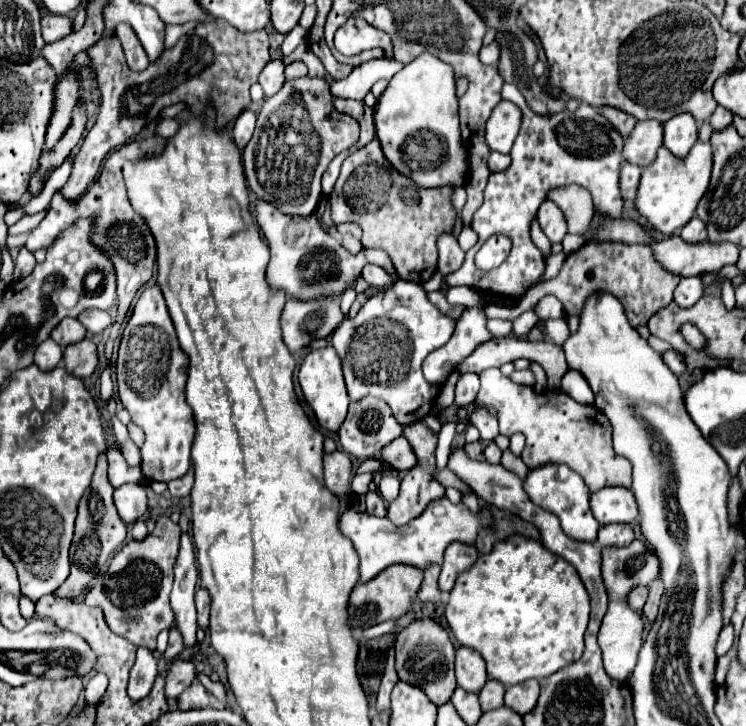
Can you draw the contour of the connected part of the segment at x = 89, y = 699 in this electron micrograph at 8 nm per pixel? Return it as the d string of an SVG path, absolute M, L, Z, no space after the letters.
M95 674L95 676L87 682L87 686L85 686L85 694L83 694L85 704L87 704L87 706L97 704L97 702L101 700L105 688L107 688L107 676L105 676L105 674Z

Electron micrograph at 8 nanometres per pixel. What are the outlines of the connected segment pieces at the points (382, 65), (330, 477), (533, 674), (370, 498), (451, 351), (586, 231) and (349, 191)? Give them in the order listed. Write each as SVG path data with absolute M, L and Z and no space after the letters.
M387 58L369 60L357 68L353 68L353 72L347 78L335 80L331 84L331 94L339 96L339 98L363 100L377 80L381 80L381 78L391 80L393 74L397 74L401 68L403 68L403 64L395 62L395 60L387 60Z
M335 450L333 454L325 454L323 464L325 464L327 488L337 496L351 494L351 478L353 478L351 458L345 452Z
M511 536L507 542L497 542L489 554L481 554L471 568L457 576L445 618L453 636L463 646L481 652L487 664L487 676L503 686L513 686L529 678L547 678L581 658L583 634L589 622L589 594L577 570L561 556L549 552L537 540Z
M367 492L365 500L367 500L367 512L369 514L373 514L373 516L385 516L387 514L385 500L379 496L379 492Z
M465 308L457 318L457 326L451 340L443 348L435 350L425 358L423 362L425 378L429 382L445 384L455 364L469 356L477 344L493 338L485 328L485 322L487 318L483 314L483 308Z
M575 184L555 188L553 192L549 192L549 200L553 200L563 210L571 234L585 236L587 242L593 240L591 224L593 224L595 208L593 208L591 196L585 188L575 186Z
M377 138L345 158L337 184L329 194L329 206L335 224L355 222L363 228L363 248L385 250L403 280L421 284L437 270L437 236L451 232L457 218L451 204L451 188L423 188L401 176L385 160Z

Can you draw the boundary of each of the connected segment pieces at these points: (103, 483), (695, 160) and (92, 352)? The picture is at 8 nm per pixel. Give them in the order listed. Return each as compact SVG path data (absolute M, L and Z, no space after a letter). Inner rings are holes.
M101 456L97 462L97 468L95 468L95 474L93 474L93 482L79 502L75 536L73 536L73 544L71 544L71 552L69 552L69 558L71 558L69 578L61 584L61 588L57 588L57 592L53 592L53 596L75 600L81 594L85 594L91 588L93 580L105 570L111 554L123 544L125 534L127 534L127 526L115 510L113 486L107 480L107 458Z
M695 142L691 152L679 160L675 158L665 146L659 148L657 158L653 164L643 168L637 196L635 196L635 210L639 212L641 218L647 220L647 224L653 230L663 232L665 236L671 236L679 232L689 218L693 218L697 202L705 194L709 186L709 176L711 176L711 144L709 142Z
M85 338L77 344L71 344L63 352L63 364L69 374L77 378L87 378L95 372L97 366L97 346L93 340Z

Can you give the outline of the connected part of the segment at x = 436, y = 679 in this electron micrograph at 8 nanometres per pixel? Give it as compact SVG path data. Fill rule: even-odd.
M421 618L413 620L409 626L405 626L395 640L397 650L397 662L395 670L399 674L399 680L413 684L421 688L433 704L445 704L453 690L457 688L455 674L453 674L453 662L455 662L455 648L453 642L443 626L439 626L433 618Z

